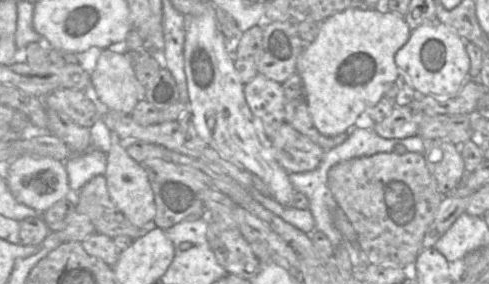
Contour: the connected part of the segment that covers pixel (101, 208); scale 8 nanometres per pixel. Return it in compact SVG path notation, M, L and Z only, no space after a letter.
M103 175L92 178L77 192L76 208L90 218L97 233L112 239L128 236L134 240L157 227L153 220L143 227L133 225L111 200Z

